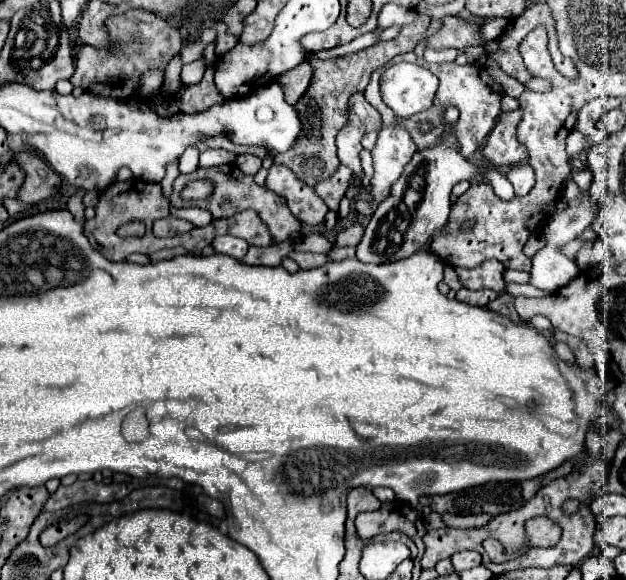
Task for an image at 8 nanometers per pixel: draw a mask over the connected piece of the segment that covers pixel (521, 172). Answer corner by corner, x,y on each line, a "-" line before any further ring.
526,164
514,166
506,178
512,182
516,196
526,196
534,188
534,170

